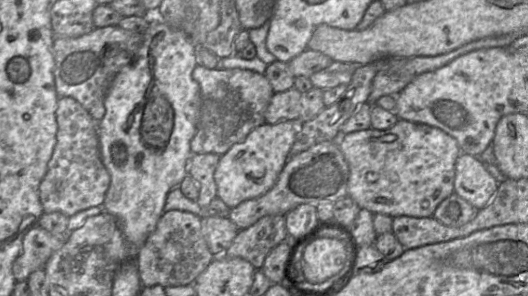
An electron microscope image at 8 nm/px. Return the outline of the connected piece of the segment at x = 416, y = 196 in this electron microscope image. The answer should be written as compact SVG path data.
M399 120L386 130L366 129L340 135L338 146L349 167L347 196L360 208L391 217L431 217L437 206L454 192L455 163L461 149L458 142L437 127Z

